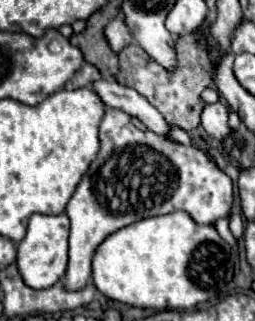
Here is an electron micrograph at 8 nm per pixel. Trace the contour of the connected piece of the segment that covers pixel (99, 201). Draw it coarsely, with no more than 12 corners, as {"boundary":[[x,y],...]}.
{"boundary":[[106,109],[66,205],[66,291],[94,249],[154,215],[230,217],[232,179],[196,145]]}

